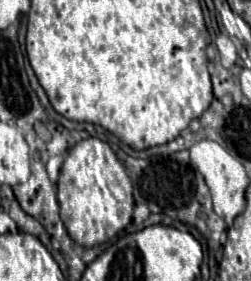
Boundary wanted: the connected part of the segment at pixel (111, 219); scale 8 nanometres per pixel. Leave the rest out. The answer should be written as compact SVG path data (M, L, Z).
M88 137L76 143L64 159L58 179L58 205L68 235L82 247L94 247L116 237L130 221L134 209L133 183L106 141Z

